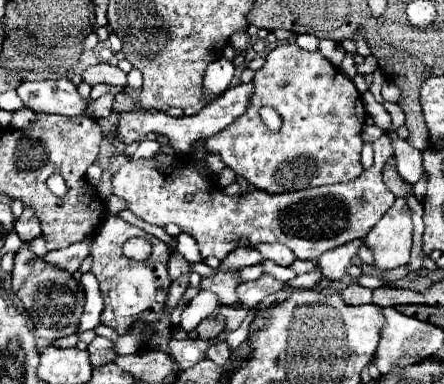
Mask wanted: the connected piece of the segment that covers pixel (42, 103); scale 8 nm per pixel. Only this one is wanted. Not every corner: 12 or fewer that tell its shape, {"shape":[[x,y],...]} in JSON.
{"shape":[[62,77],[26,81],[20,99],[36,113],[84,115],[88,99]]}

